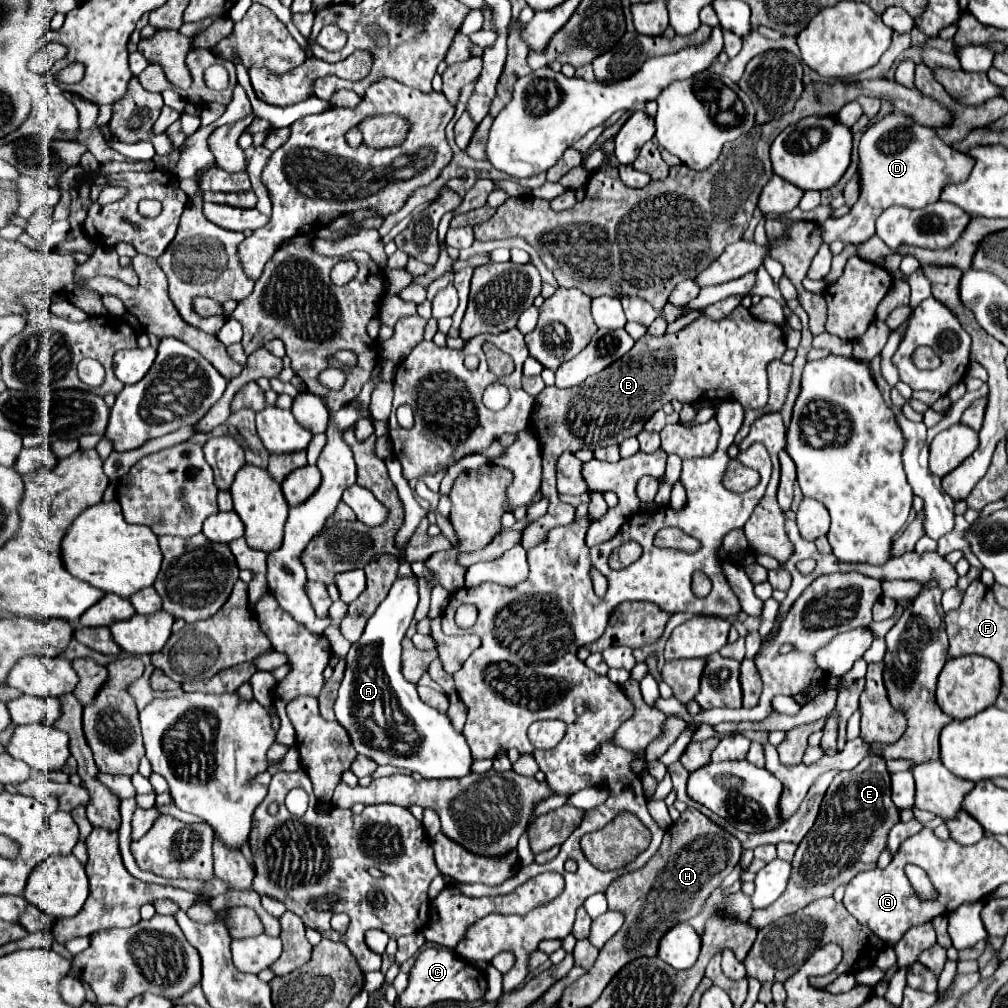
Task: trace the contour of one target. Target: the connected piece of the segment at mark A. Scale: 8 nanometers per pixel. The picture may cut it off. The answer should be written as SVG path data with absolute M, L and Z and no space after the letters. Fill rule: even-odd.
M415 576L405 580L395 580L389 596L377 606L373 616L367 620L363 636L351 644L347 654L345 674L339 686L339 694L335 700L335 718L347 730L353 748L357 754L363 754L377 764L391 764L397 768L409 768L413 772L423 774L425 778L461 778L471 772L471 750L467 746L465 736L455 732L449 718L435 708L427 706L419 694L417 686L407 682L401 672L401 640L413 620L413 612L417 608L417 582Z

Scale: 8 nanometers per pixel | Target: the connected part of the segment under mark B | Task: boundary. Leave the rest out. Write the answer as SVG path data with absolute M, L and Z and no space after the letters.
M739 306L721 320L701 316L677 334L665 334L659 338L647 334L637 340L623 358L615 360L615 364L587 378L579 386L569 390L545 386L535 398L531 426L541 444L541 492L549 498L549 510L523 532L523 548L529 550L537 546L545 538L545 532L555 526L571 524L575 518L575 506L561 502L555 488L555 460L563 452L577 452L581 448L597 450L621 444L625 438L637 436L651 414L671 400L695 402L701 398L735 398L745 410L763 408L769 398L767 364L779 360L783 352L783 330L775 324L753 318L747 308Z

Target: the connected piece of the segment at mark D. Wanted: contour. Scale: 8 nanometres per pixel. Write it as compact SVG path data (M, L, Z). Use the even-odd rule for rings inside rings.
M889 112L867 128L859 142L859 200L855 208L839 218L823 222L823 238L827 244L841 240L845 244L861 244L875 234L877 216L889 206L905 206L911 210L925 208L939 200L941 190L951 182L967 180L973 162L967 154L953 150L937 136L935 128L917 124L911 116Z

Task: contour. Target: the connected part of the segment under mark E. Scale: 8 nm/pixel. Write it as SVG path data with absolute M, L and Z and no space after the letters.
M869 756L859 766L849 772L841 772L829 786L821 812L813 828L807 832L793 856L791 884L781 898L777 898L769 908L755 910L751 916L751 926L757 930L779 920L781 916L795 914L807 904L833 896L835 888L847 884L861 872L873 870L877 858L885 848L887 832L899 822L899 810L891 802L891 784L885 760L881 756Z

